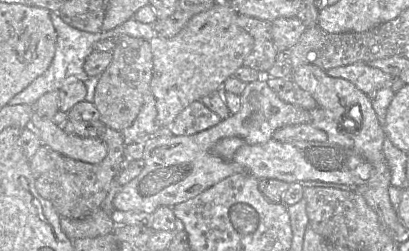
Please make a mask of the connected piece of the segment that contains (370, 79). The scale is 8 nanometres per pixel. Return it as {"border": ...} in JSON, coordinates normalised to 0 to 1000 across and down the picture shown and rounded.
{"border":[[[895,251],[819,267],[795,283],[812,311],[841,315],[861,331],[883,367],[907,378],[939,347],[956,347],[961,315],[939,283],[900,263]]]}

